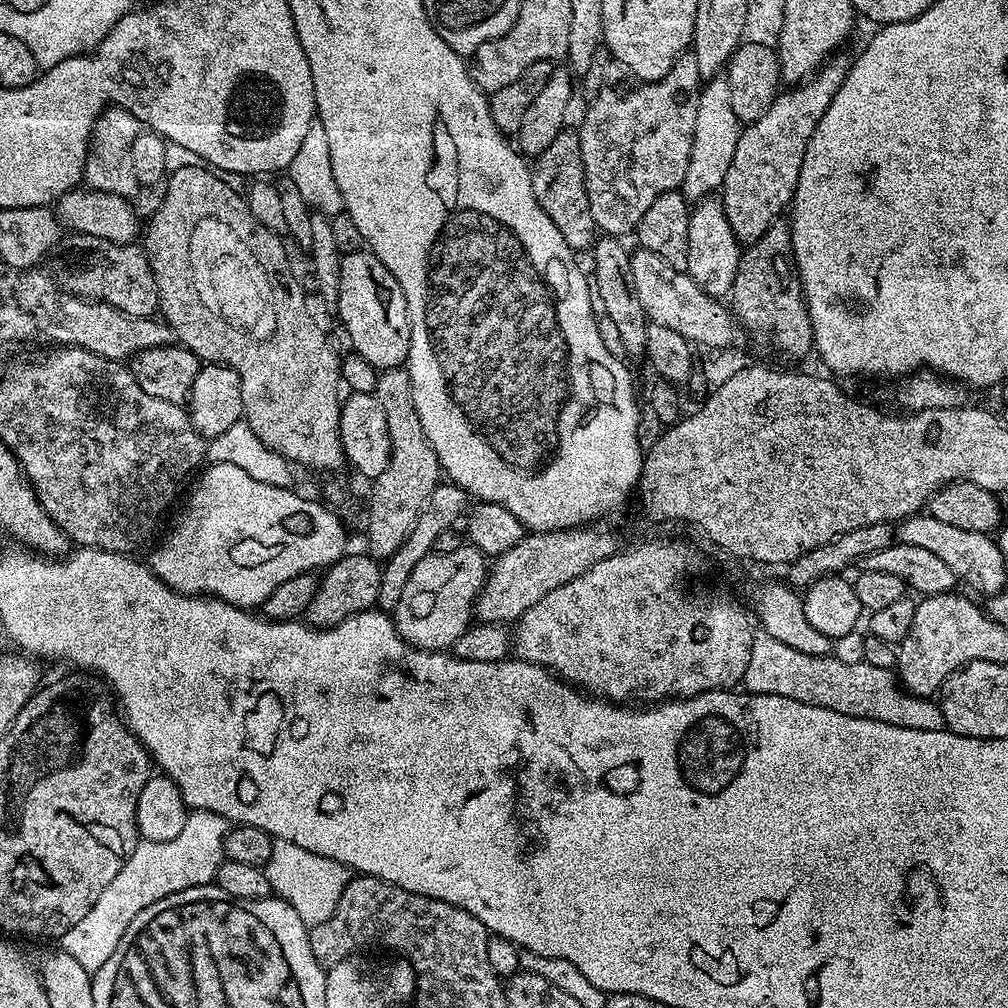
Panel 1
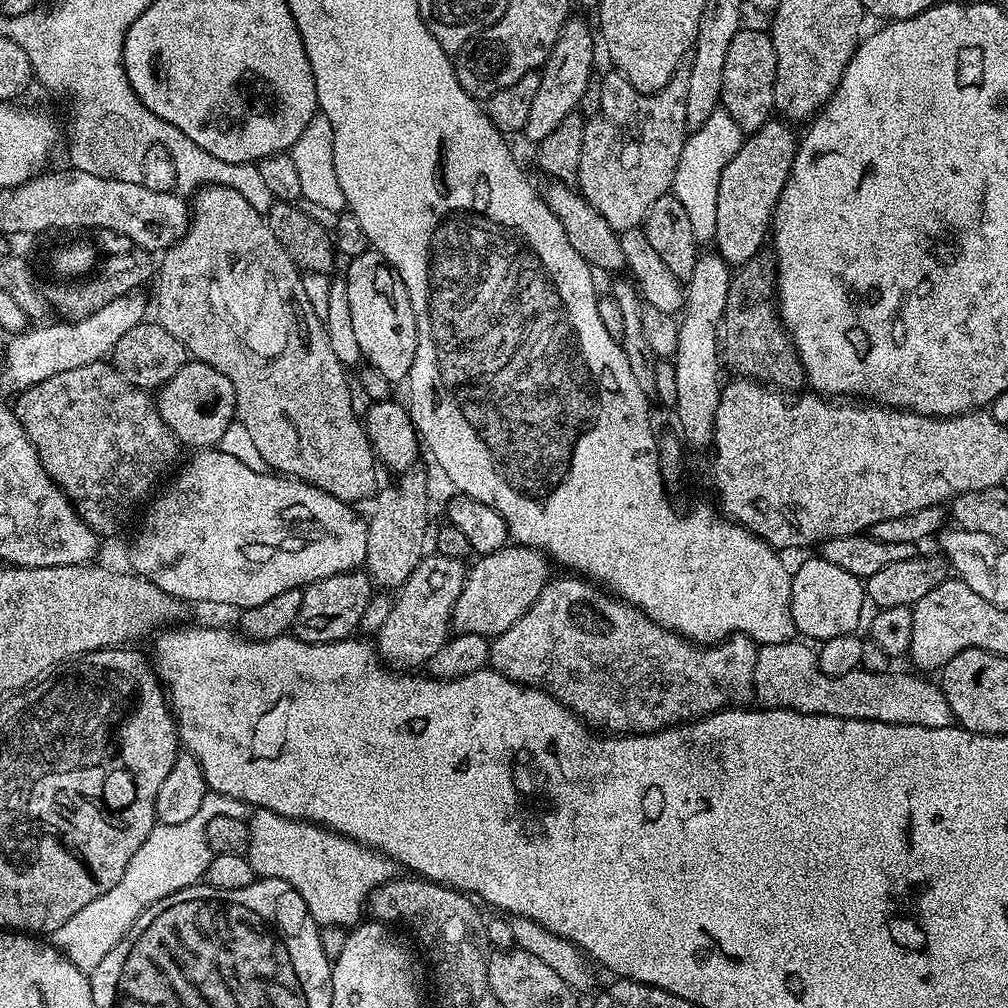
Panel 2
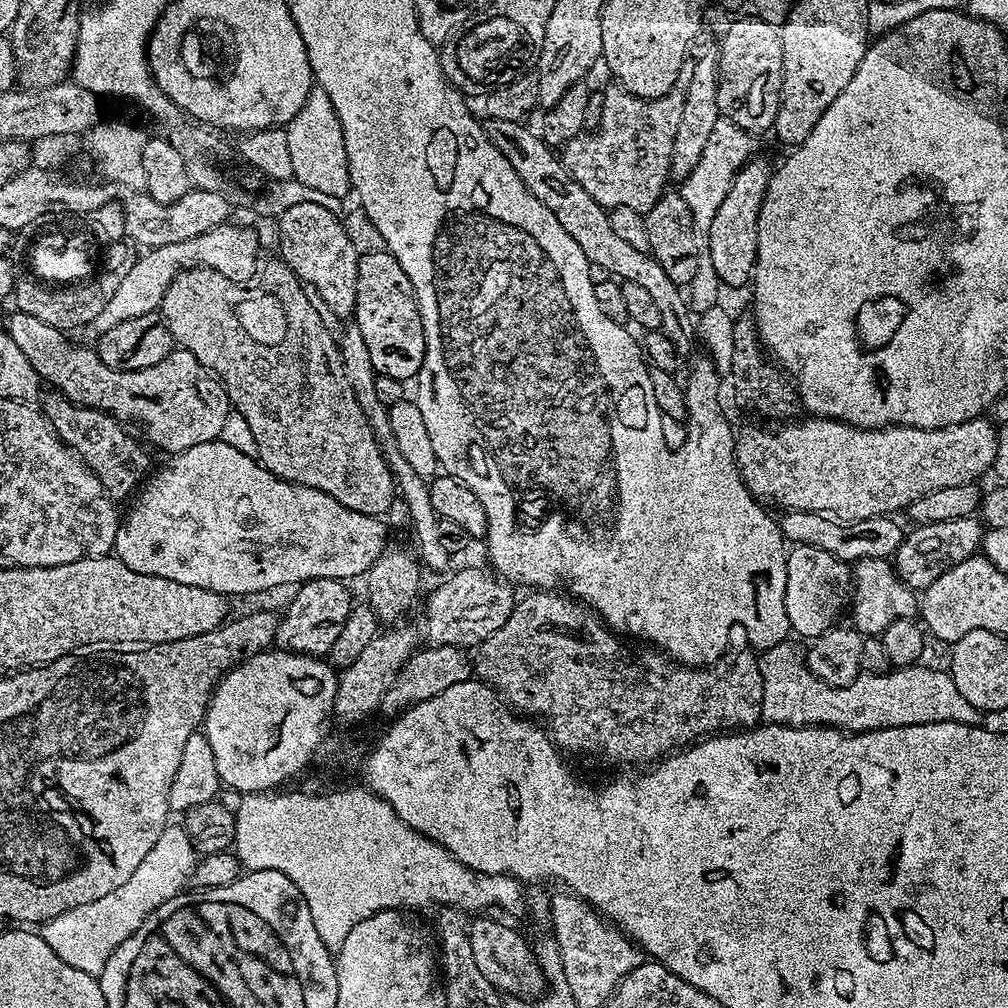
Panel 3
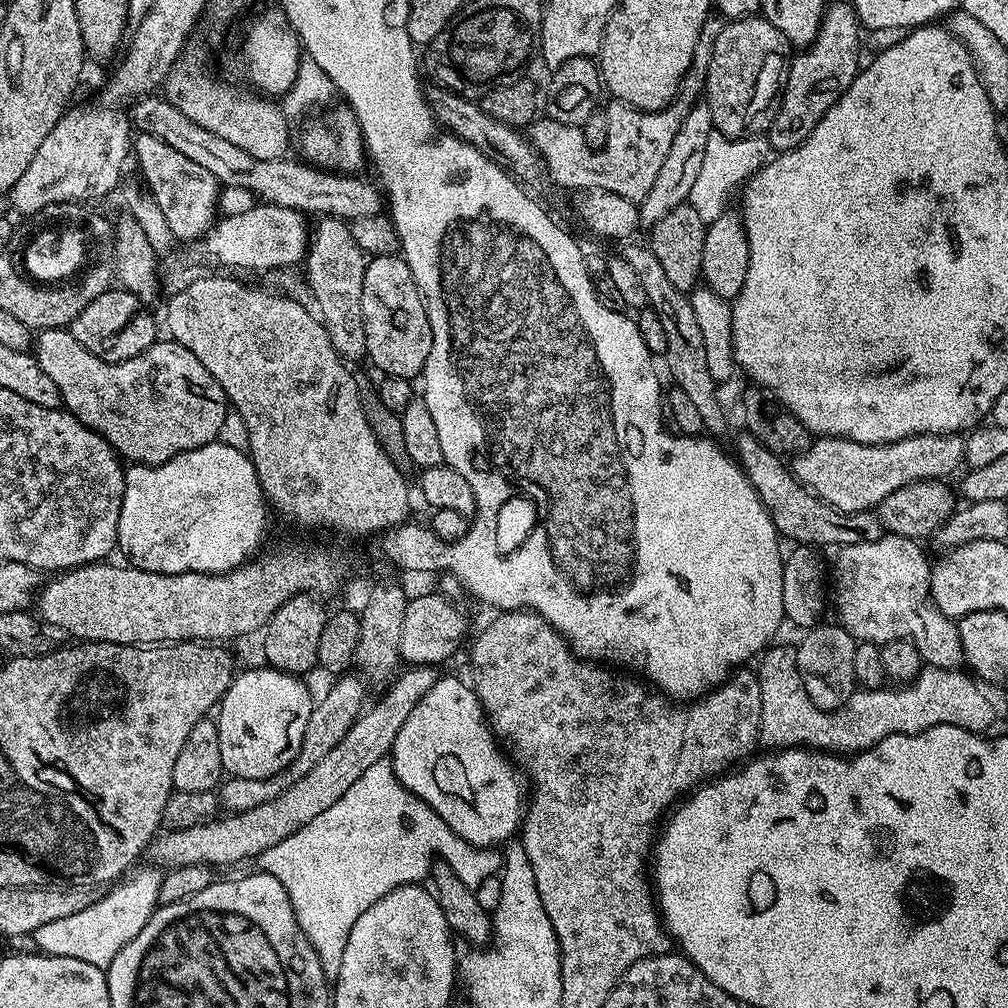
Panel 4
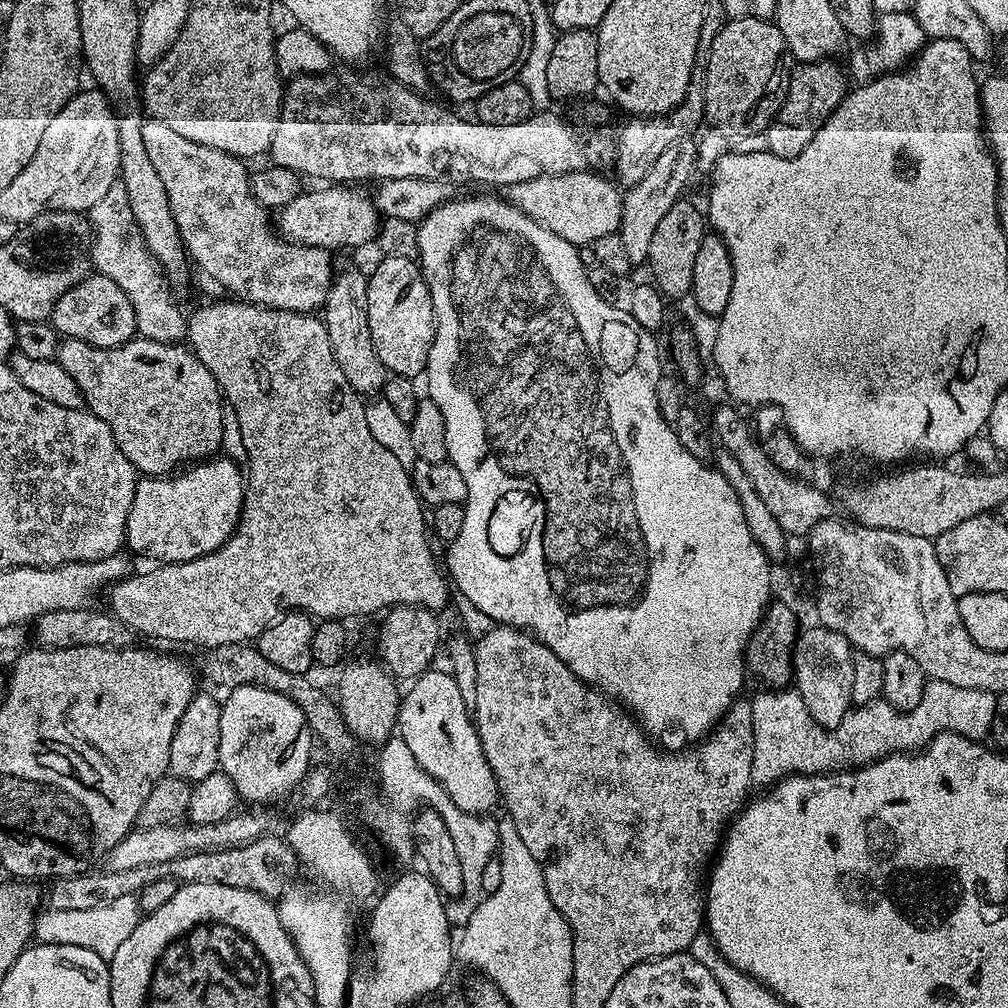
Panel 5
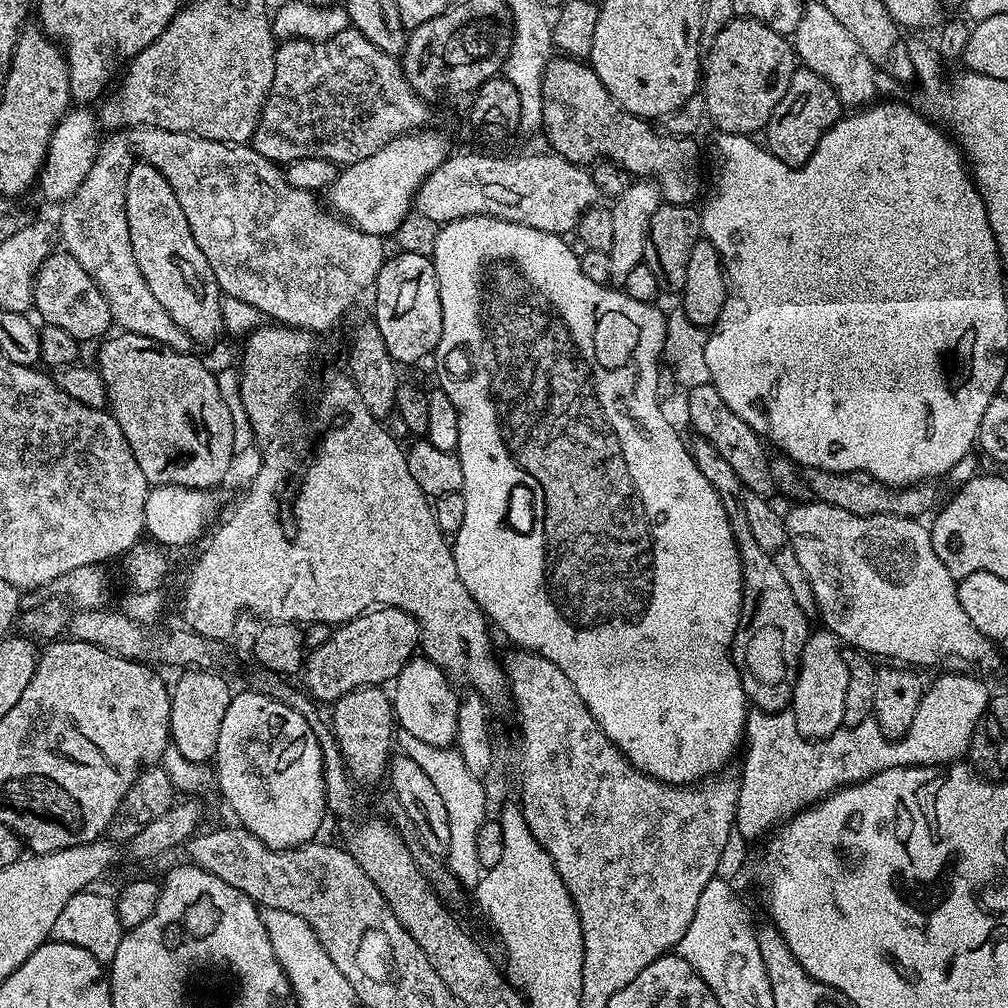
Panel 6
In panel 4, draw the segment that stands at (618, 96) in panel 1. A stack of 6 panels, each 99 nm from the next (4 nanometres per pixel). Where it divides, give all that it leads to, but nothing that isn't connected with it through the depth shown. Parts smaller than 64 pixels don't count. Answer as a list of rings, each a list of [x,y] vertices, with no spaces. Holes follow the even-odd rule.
[[[710,14],[702,22],[702,30],[694,46],[694,58],[671,104],[657,112],[642,112],[627,104],[612,102],[608,108],[608,137],[600,153],[591,152],[586,145],[576,140],[556,140],[548,144],[549,121],[537,119],[531,125],[530,139],[537,155],[542,158],[546,176],[548,174],[560,188],[613,192],[633,202],[644,200],[646,194],[650,194],[650,186],[654,186],[654,178],[658,178],[658,170],[662,170],[662,162],[666,162],[666,154],[670,154],[670,146],[674,146],[678,126],[682,126],[686,114],[690,114],[692,107],[704,96],[704,83],[710,70],[710,58],[714,54],[714,42],[718,42],[718,34],[722,34],[724,25],[725,21],[716,14]]]

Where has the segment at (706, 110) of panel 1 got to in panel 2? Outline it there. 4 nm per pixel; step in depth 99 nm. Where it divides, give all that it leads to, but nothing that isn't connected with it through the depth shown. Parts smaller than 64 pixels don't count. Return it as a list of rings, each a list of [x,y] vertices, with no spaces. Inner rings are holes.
[[[723,106],[716,108],[702,126],[687,133],[682,146],[682,158],[678,158],[678,170],[674,170],[671,195],[676,196],[686,209],[697,245],[708,246],[715,241],[718,226],[718,182],[722,182],[726,166],[730,166],[734,154],[740,152],[744,143],[744,129],[738,126],[738,122],[734,122],[734,118],[730,118]]]

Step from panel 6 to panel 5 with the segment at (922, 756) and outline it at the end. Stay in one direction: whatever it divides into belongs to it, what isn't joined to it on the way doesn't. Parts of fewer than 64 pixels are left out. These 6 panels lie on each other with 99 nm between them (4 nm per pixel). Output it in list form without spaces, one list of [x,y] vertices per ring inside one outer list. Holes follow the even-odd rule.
[[[929,679],[924,687],[922,702],[914,706],[914,710],[900,712],[890,706],[882,698],[872,700],[868,704],[853,707],[838,722],[836,728],[824,728],[800,703],[800,695],[795,687],[789,686],[783,690],[760,690],[757,696],[751,697],[754,710],[754,770],[752,783],[759,786],[771,786],[788,776],[819,776],[825,772],[851,772],[865,768],[876,760],[887,756],[895,756],[897,752],[919,752],[938,734],[957,732],[966,738],[977,742],[983,741],[991,733],[992,723],[996,717],[997,693],[986,690],[970,690],[966,686],[950,686],[950,682]]]

